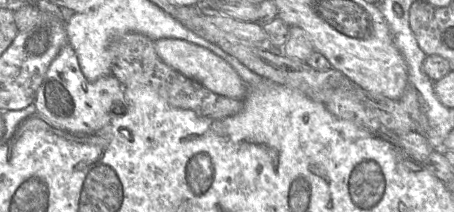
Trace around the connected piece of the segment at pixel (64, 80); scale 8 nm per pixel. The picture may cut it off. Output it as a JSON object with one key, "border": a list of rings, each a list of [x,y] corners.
{"border":[[[67,44],[50,63],[38,89],[36,115],[46,119],[56,129],[75,135],[89,135],[99,131],[124,108],[124,87],[113,75],[90,82],[83,75],[77,55]]]}

